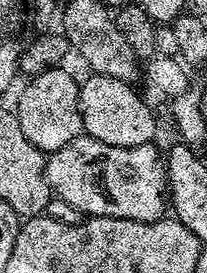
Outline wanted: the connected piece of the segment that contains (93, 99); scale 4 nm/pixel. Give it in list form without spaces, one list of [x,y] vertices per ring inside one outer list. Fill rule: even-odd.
[[[90,75],[78,90],[82,108],[82,128],[89,136],[116,147],[149,145],[154,138],[154,113],[133,85],[120,83],[120,79]]]

